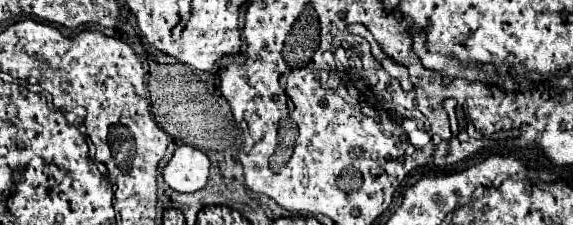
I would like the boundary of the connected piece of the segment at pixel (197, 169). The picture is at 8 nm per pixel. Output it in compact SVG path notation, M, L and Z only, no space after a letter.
M180 145L164 167L164 181L180 193L194 193L208 181L210 159L196 147Z

